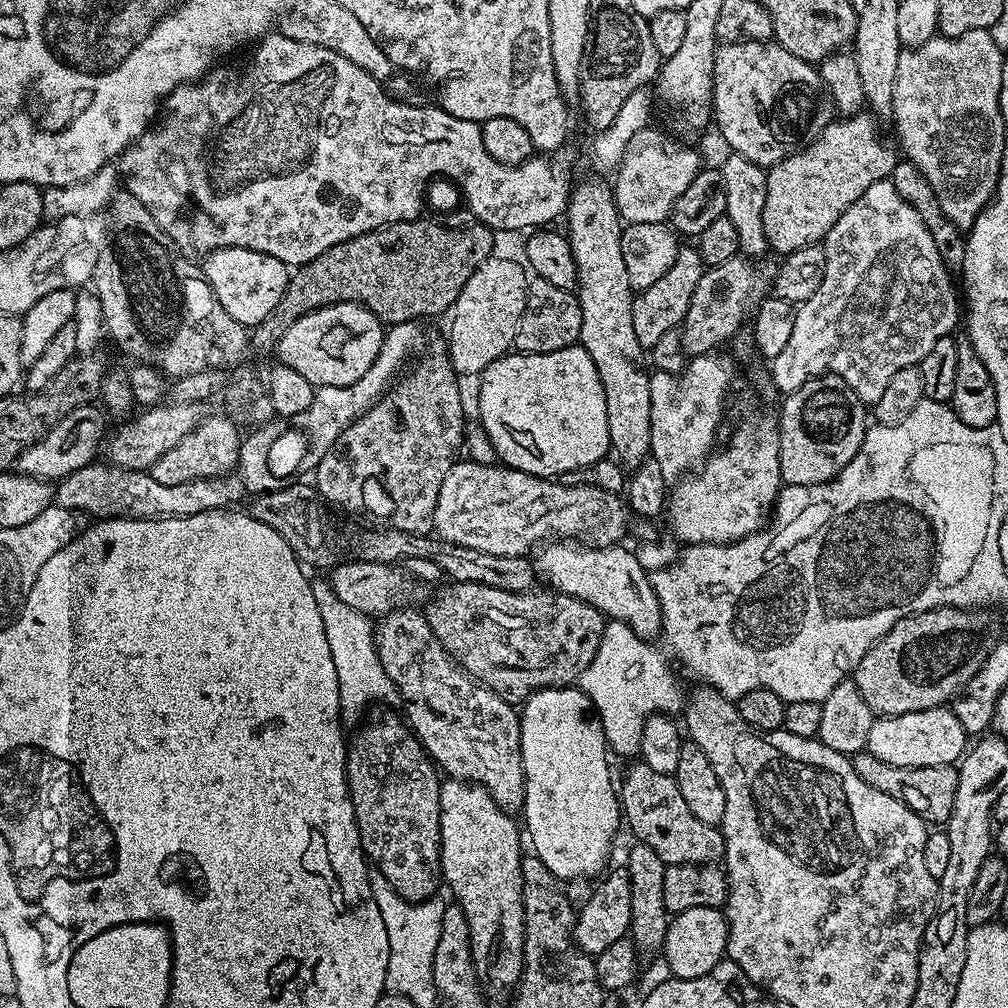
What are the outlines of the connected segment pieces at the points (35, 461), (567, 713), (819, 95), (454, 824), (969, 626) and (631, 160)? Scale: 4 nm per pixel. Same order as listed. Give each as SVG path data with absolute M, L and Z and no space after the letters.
M83 404L81 408L74 409L58 426L54 426L34 446L30 446L16 459L15 467L27 476L37 476L41 480L59 482L65 476L74 474L74 470L82 470L82 466L93 463L97 459L96 451L101 451L106 440L104 420L106 416L99 407L92 404Z
M576 686L541 688L523 701L520 733L524 762L522 824L527 839L528 836L532 839L531 851L546 862L548 869L561 882L584 880L587 876L599 877L609 867L608 855L612 852L620 824L622 828L622 809L614 780L612 784L612 768L608 765L610 749L604 723L593 708L591 698Z
M763 40L728 42L717 51L712 106L714 124L716 120L720 136L732 147L731 151L742 158L750 158L750 162L765 170L810 146L834 120L834 105L822 91L819 71L780 44Z
M448 778L445 779L440 785L440 869L442 871L442 880L445 885L448 883L448 888L450 891L452 891L453 898L456 899L453 901L455 901L462 911L464 911L464 917L468 923L468 944L472 947L472 964L476 967L477 977L479 977L479 979L483 981L483 983L487 985L489 989L491 989L490 987L508 988L508 990L515 989L516 985L520 983L521 974L524 972L524 875L522 874L522 851L520 852L520 836L522 840L522 828L518 823L517 817L515 820L515 818L512 816L515 815L513 815L509 809L503 808L503 806L501 806L501 804L492 797L492 793L488 792L484 787L481 786L481 784L474 784L466 780Z
M935 608L903 616L886 635L879 640L856 667L854 679L858 690L880 716L914 714L914 710L930 710L947 705L970 682L990 654L1001 643L1000 620L995 611L987 608Z
M655 126L643 128L630 138L624 157L615 171L614 191L621 221L628 224L663 224L672 215L672 208L701 175L700 156L692 148L671 140Z

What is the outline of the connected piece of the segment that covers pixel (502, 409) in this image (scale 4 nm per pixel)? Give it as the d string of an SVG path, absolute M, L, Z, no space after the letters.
M573 346L571 348L563 348L562 350L554 350L553 352L543 352L542 354L534 354L533 352L523 353L519 350L513 351L507 356L500 356L494 362L490 362L490 366L479 377L478 383L480 383L479 423L484 425L486 434L490 434L490 442L494 442L494 450L497 457L507 467L514 468L519 472L525 472L531 476L564 478L567 472L576 472L579 468L584 468L584 470L591 469L592 465L597 464L599 460L605 459L609 455L612 439L610 438L606 394L602 386L602 378L594 366L594 358L590 358L590 354L583 346Z

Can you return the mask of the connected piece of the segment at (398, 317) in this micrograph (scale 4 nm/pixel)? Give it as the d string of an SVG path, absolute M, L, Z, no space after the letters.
M425 218L415 220L400 220L396 224L390 224L383 228L376 228L361 236L350 238L346 242L338 242L338 246L330 246L318 258L314 258L309 264L301 264L291 273L286 294L282 294L282 302L262 318L262 322L255 325L250 332L250 348L255 352L275 353L282 342L282 334L298 322L306 314L310 314L319 308L325 308L328 304L341 304L353 300L356 304L362 304L371 309L379 319L388 326L398 323L410 323L423 321L423 316L436 316L439 312L447 313L455 304L458 294L462 294L462 286L486 262L493 256L496 244L493 229L488 225L473 222L463 228L448 228L443 222L431 224Z

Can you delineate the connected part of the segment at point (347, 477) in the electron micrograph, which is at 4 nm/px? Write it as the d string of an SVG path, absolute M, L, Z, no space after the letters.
M447 351L432 352L429 356L422 357L409 372L408 370L409 368L376 404L371 405L364 414L342 430L331 452L314 464L314 487L329 505L337 504L352 512L384 516L385 525L403 532L424 534L432 528L442 482L457 464L464 447L464 396L460 393L461 377L452 368Z

